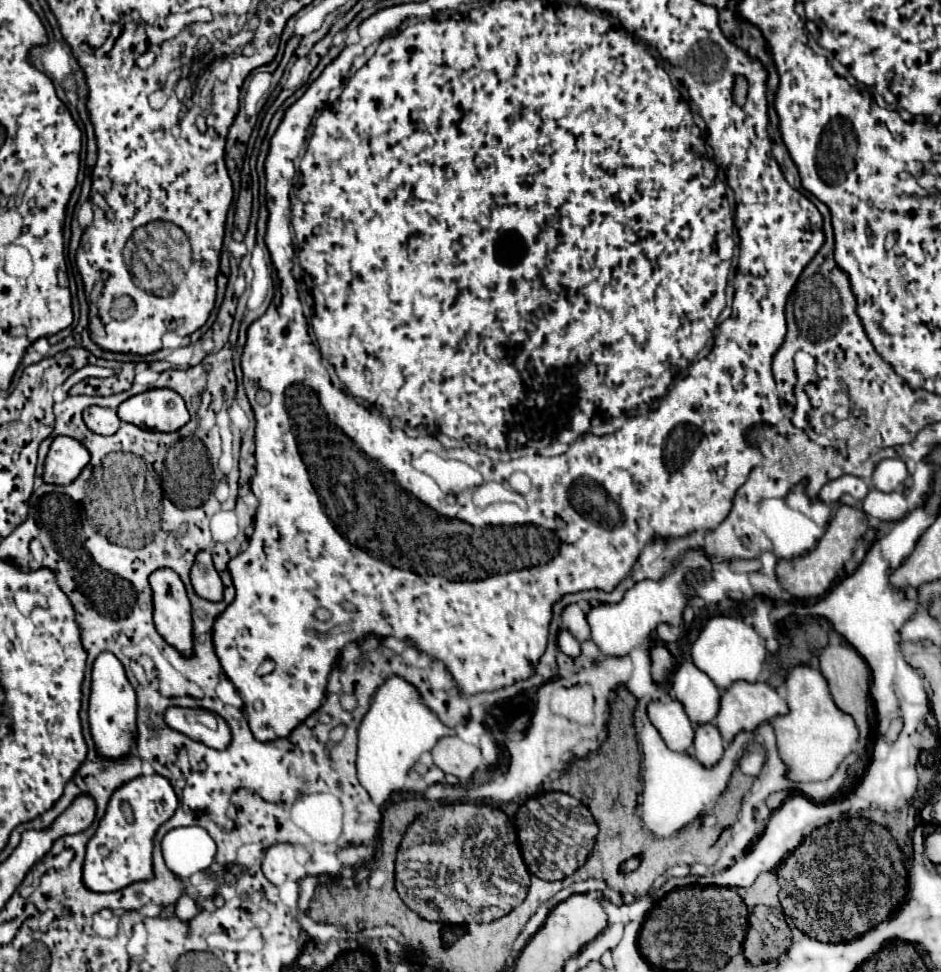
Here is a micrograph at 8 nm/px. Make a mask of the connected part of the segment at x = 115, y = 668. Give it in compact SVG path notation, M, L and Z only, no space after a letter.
M109 651L101 653L93 663L89 723L91 723L91 735L95 739L97 751L103 757L117 759L131 751L131 745L135 741L135 711L137 711L137 695L125 675L121 661Z

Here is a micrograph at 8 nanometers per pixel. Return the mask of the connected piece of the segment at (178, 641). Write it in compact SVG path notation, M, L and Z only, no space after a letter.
M157 569L153 571L153 575L149 575L149 585L153 591L153 621L157 631L163 635L163 639L173 645L175 649L179 649L183 655L191 655L191 607L189 607L189 599L183 587L181 577L173 571L173 569Z

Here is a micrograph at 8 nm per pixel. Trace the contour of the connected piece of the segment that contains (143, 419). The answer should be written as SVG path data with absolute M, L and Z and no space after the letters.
M149 389L123 401L117 415L125 423L133 423L151 431L177 431L189 421L185 401L173 389Z

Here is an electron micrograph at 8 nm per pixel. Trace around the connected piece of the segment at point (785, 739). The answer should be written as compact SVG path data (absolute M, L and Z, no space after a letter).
M797 665L787 673L787 715L771 719L779 755L787 765L787 777L793 781L823 781L829 779L835 767L853 751L857 743L857 727L851 715L845 715L831 699L827 683L819 669L811 665Z

